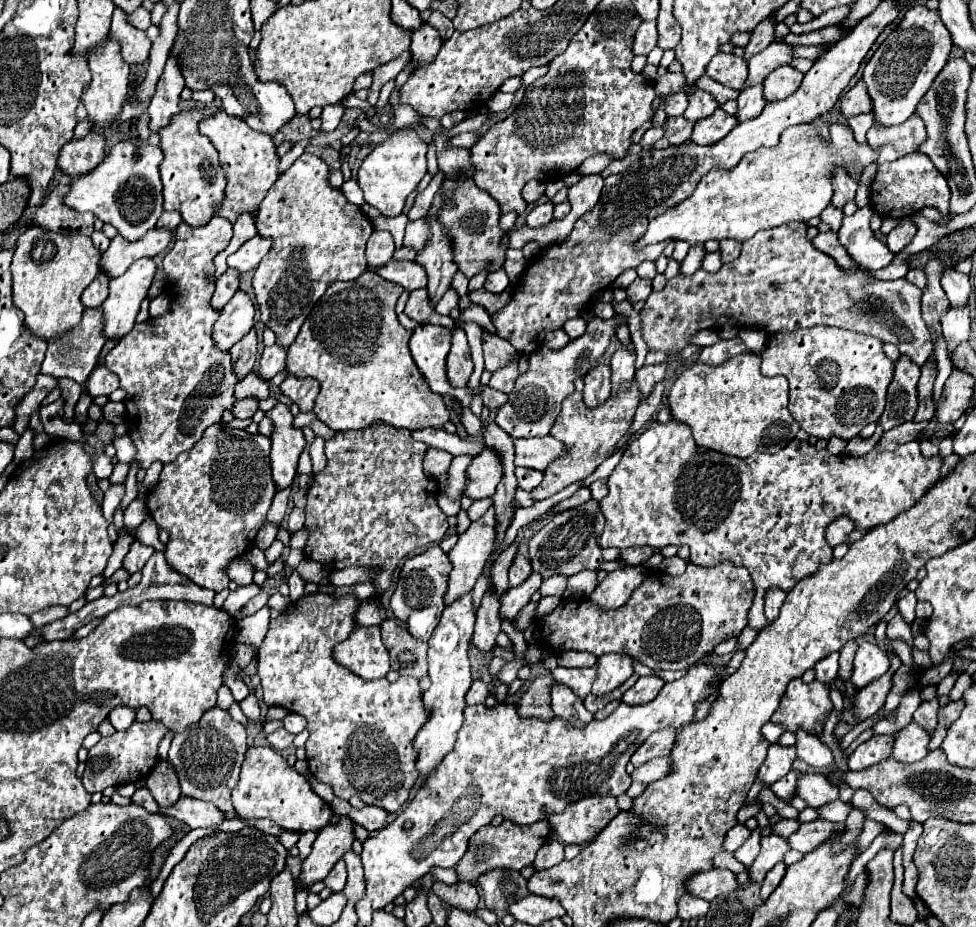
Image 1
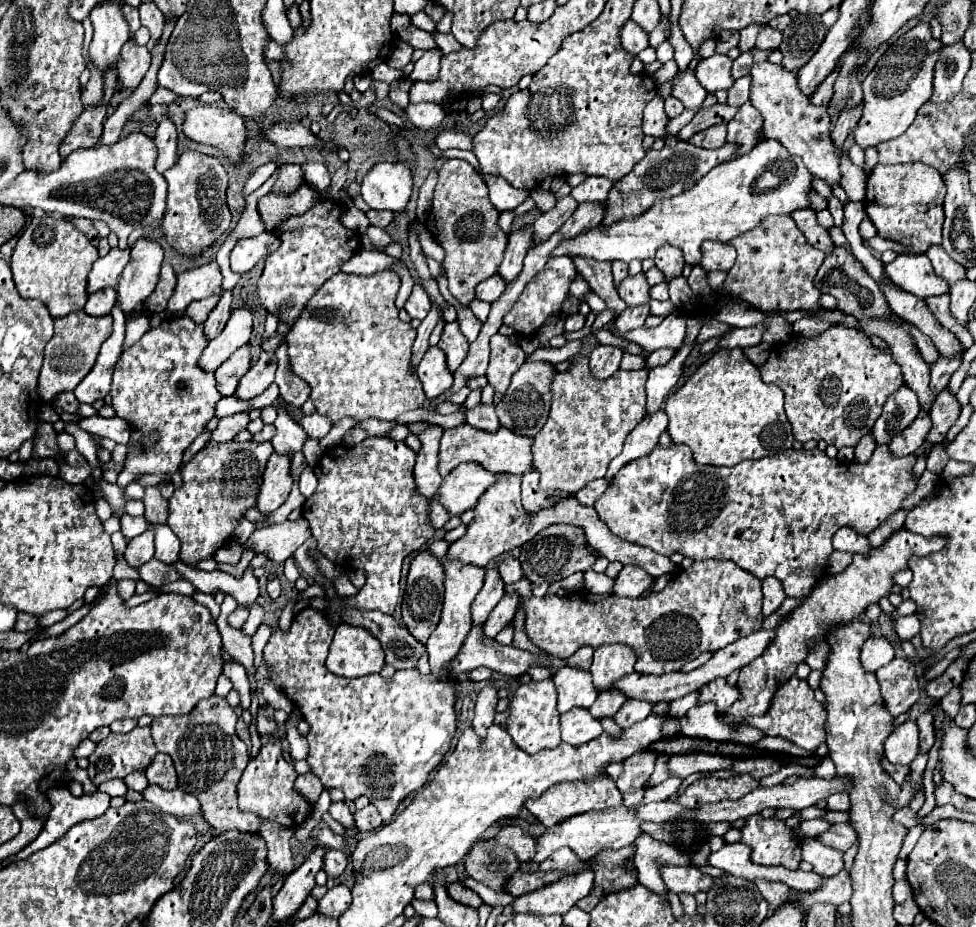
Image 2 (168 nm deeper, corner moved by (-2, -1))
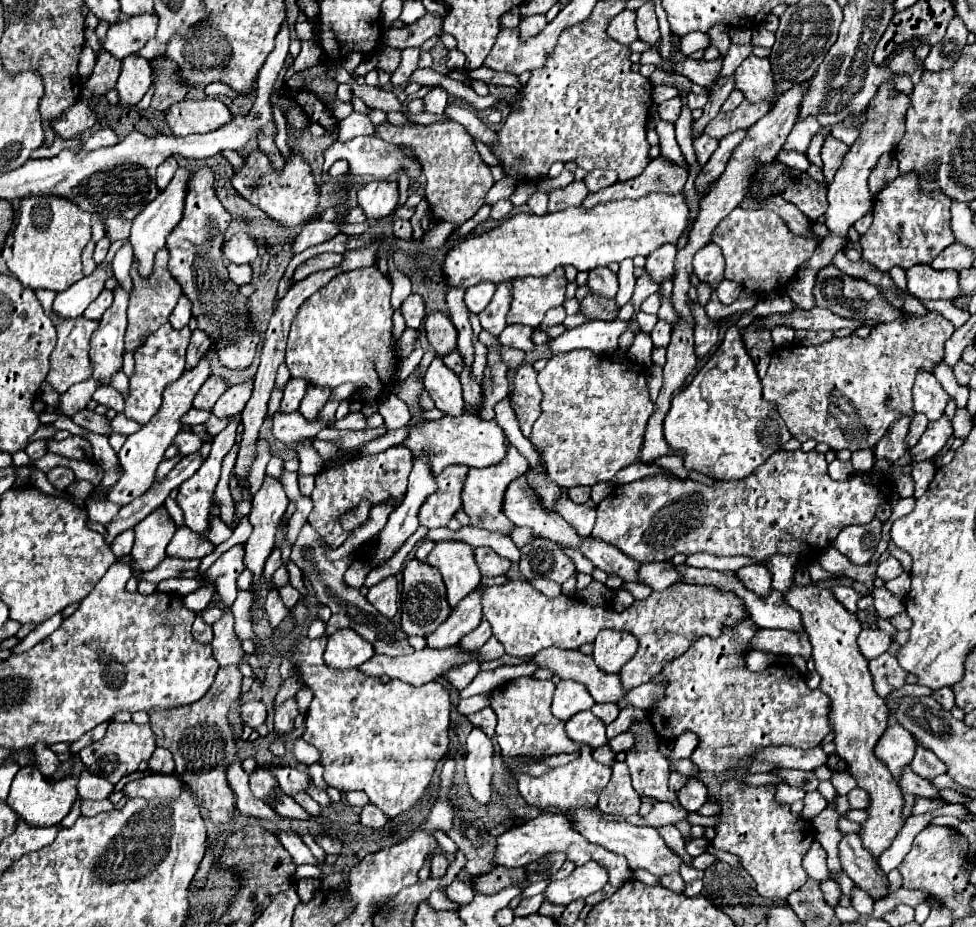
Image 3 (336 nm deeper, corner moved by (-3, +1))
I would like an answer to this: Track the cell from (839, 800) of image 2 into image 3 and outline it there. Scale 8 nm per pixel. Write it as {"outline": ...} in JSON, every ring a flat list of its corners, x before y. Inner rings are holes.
{"outline":[[854,788,850,794,848,794,848,800,850,800,850,808,860,808,860,810,866,810,870,798,866,794,866,790,862,788]]}

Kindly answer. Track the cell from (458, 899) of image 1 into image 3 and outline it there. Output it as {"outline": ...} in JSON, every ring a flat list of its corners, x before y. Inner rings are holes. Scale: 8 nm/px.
{"outline":[[454,880,454,882,446,888,446,896,448,896,450,900,458,902,460,906,464,906,464,904,470,904,470,902,472,902,474,890,472,890,470,884,460,882,460,880]]}

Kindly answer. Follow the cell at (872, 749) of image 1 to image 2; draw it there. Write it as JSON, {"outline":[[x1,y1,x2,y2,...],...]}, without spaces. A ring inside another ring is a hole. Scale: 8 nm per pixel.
{"outline":[[881,756,881,766,885,768,885,772,889,772,889,776,891,776,897,784,901,784,901,782,905,780,907,772,909,772,909,766,895,766,895,764,889,764,889,762,885,760,885,756]]}

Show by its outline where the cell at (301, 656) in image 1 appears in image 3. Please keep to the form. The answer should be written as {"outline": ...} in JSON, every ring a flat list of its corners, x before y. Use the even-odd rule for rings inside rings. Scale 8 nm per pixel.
{"outline":[[302,638,302,640,294,646,294,654,292,654,294,660,298,662,298,672,300,672,302,680,304,680,304,684,306,684,308,688,312,688,312,692,314,692,312,704,310,704,310,708,308,708,308,712,306,712,306,730,304,730,304,736,302,736,302,738,304,738,308,744,316,746,316,748,322,752,320,764,324,766,324,780,326,780,328,786,338,788,340,792,364,790,374,806,378,806,386,816,396,818,396,816,400,816,402,812,410,810,410,808,420,800,420,796,424,794,426,786,430,784,430,778,432,778,432,774,434,774,434,768,436,768,438,760,444,758,444,754,446,754,446,750,448,750,448,726,450,726,450,710,452,710,450,696,448,696,448,692,446,692,440,684,436,684,436,682,428,682,426,686,410,686,410,684,406,684,406,682,402,682,402,680,390,680,388,684,382,684,378,678,368,678,368,676,364,676,360,670,332,670,332,668,328,668,328,666,324,664,324,658,322,658,324,648,326,648,326,638,316,638,316,640]]}

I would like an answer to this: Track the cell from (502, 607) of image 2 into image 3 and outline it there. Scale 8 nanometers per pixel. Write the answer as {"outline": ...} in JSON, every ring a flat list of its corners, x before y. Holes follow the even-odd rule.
{"outline":[[482,620,476,630,472,630,470,634,466,634,466,636,458,642,458,646,462,646,464,652,476,652,476,650,480,650,480,646,482,646,490,636,492,636,490,624,488,624,486,620]]}

